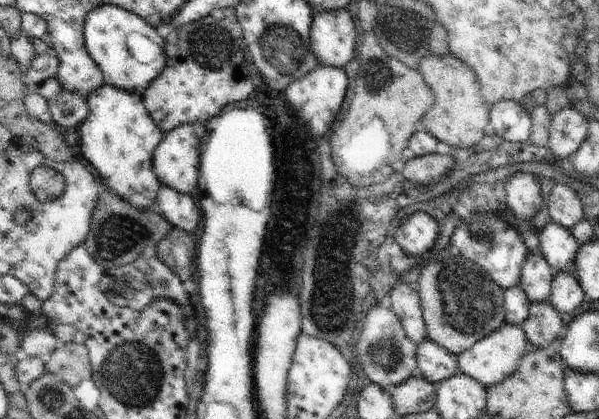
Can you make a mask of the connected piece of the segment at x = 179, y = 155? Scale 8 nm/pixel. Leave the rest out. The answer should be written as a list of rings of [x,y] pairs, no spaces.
[[[192,124],[175,127],[163,134],[162,141],[153,153],[152,169],[162,186],[175,189],[178,193],[190,195],[198,185],[199,165],[202,149],[202,129]]]

